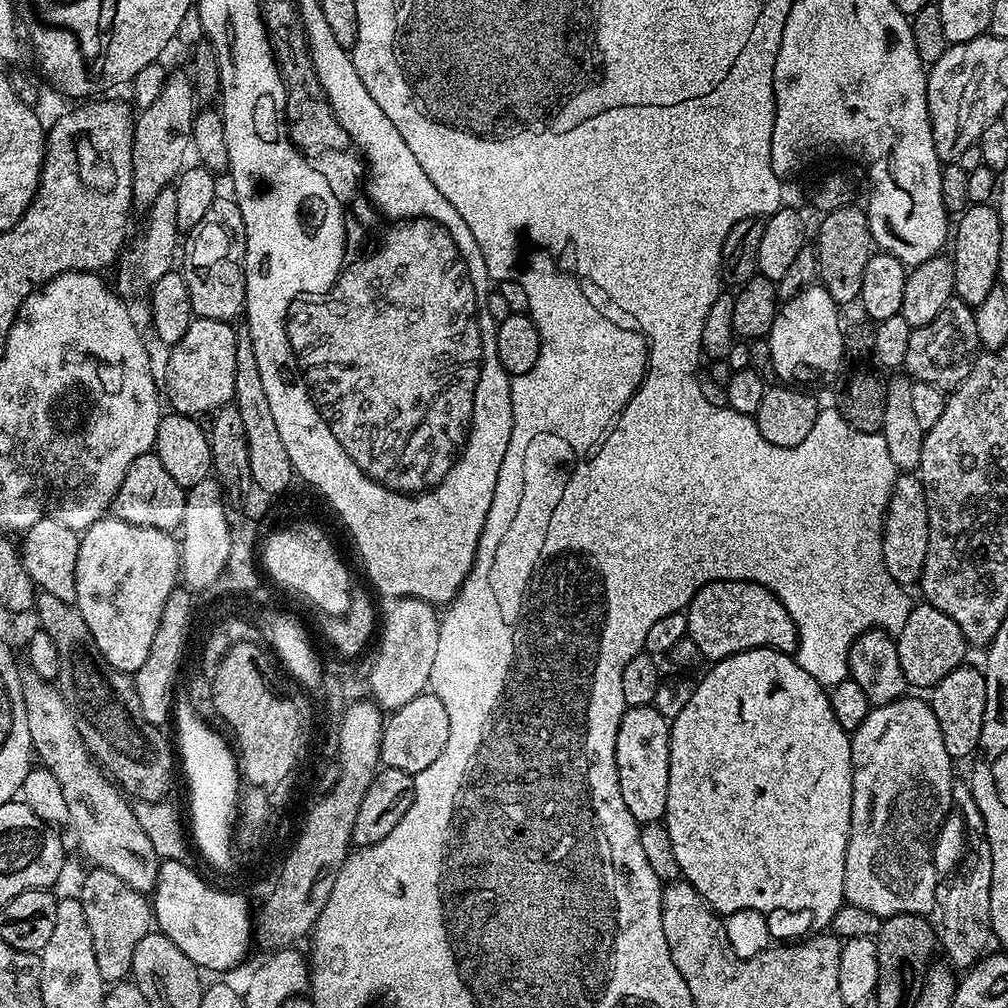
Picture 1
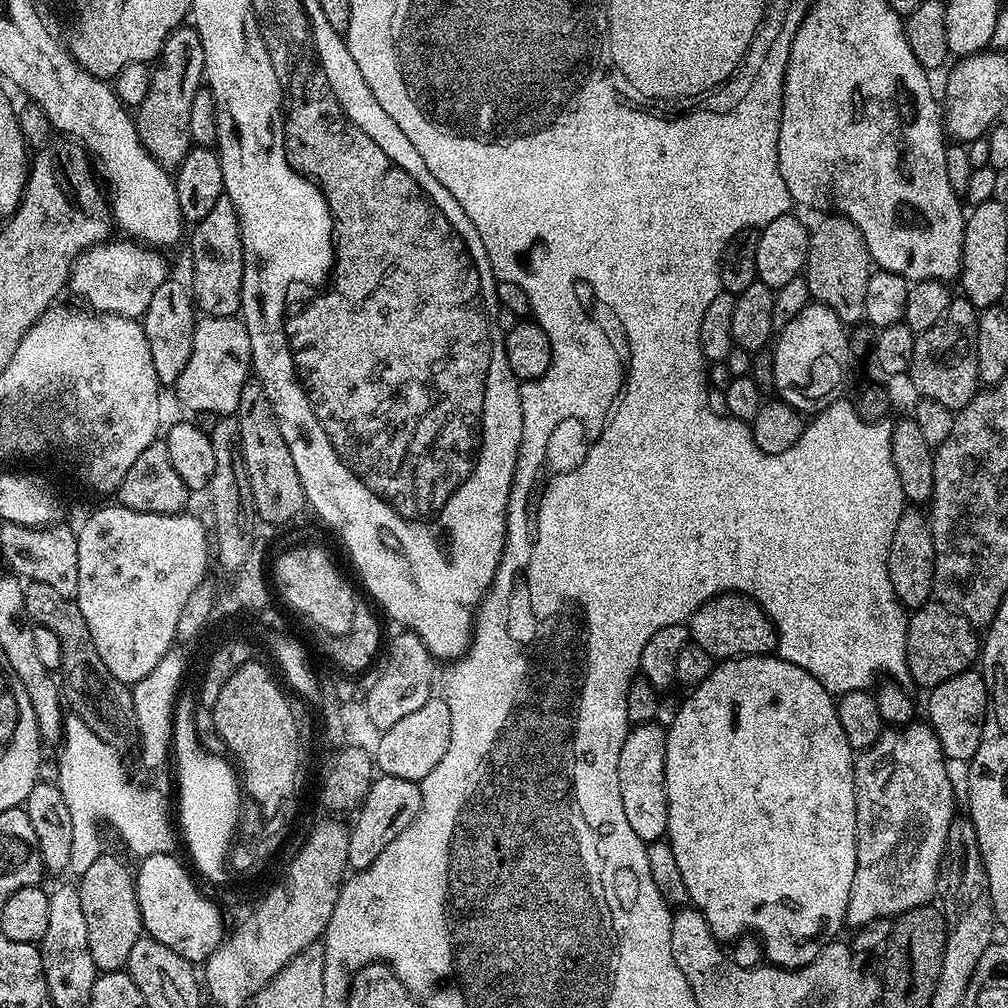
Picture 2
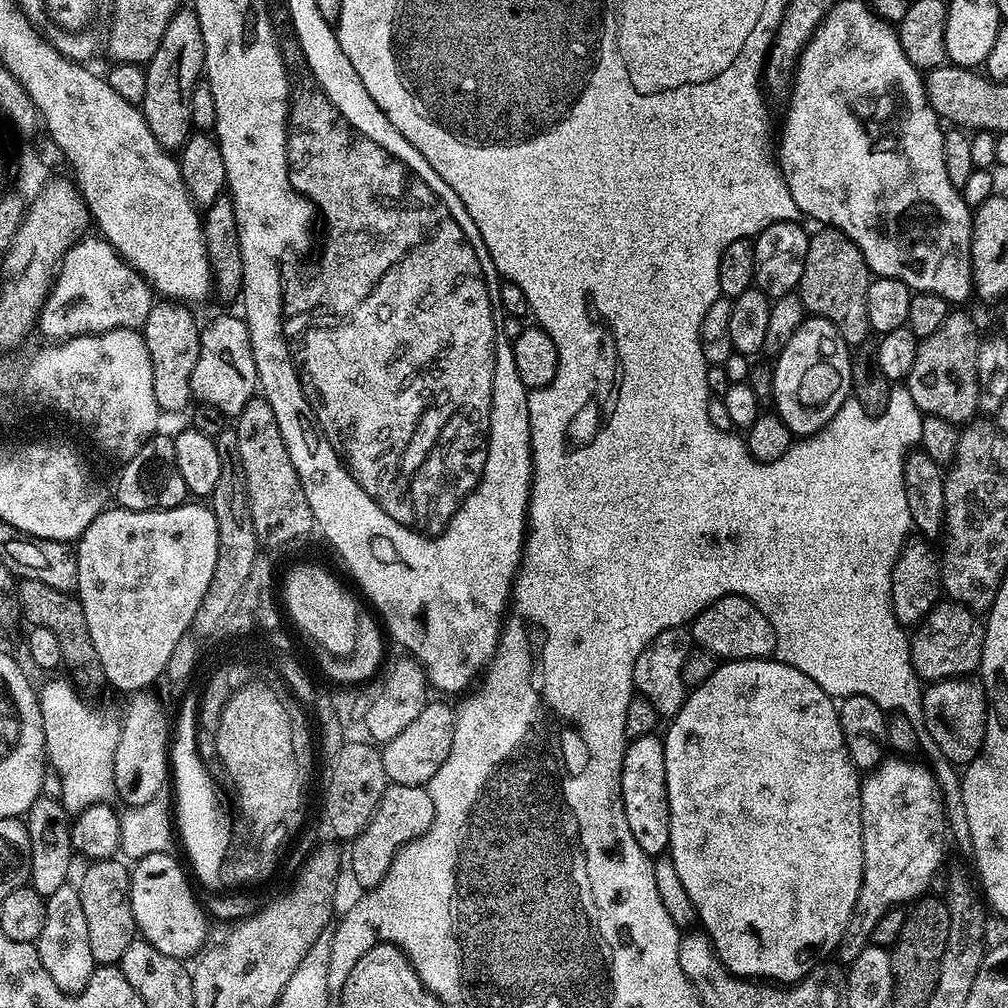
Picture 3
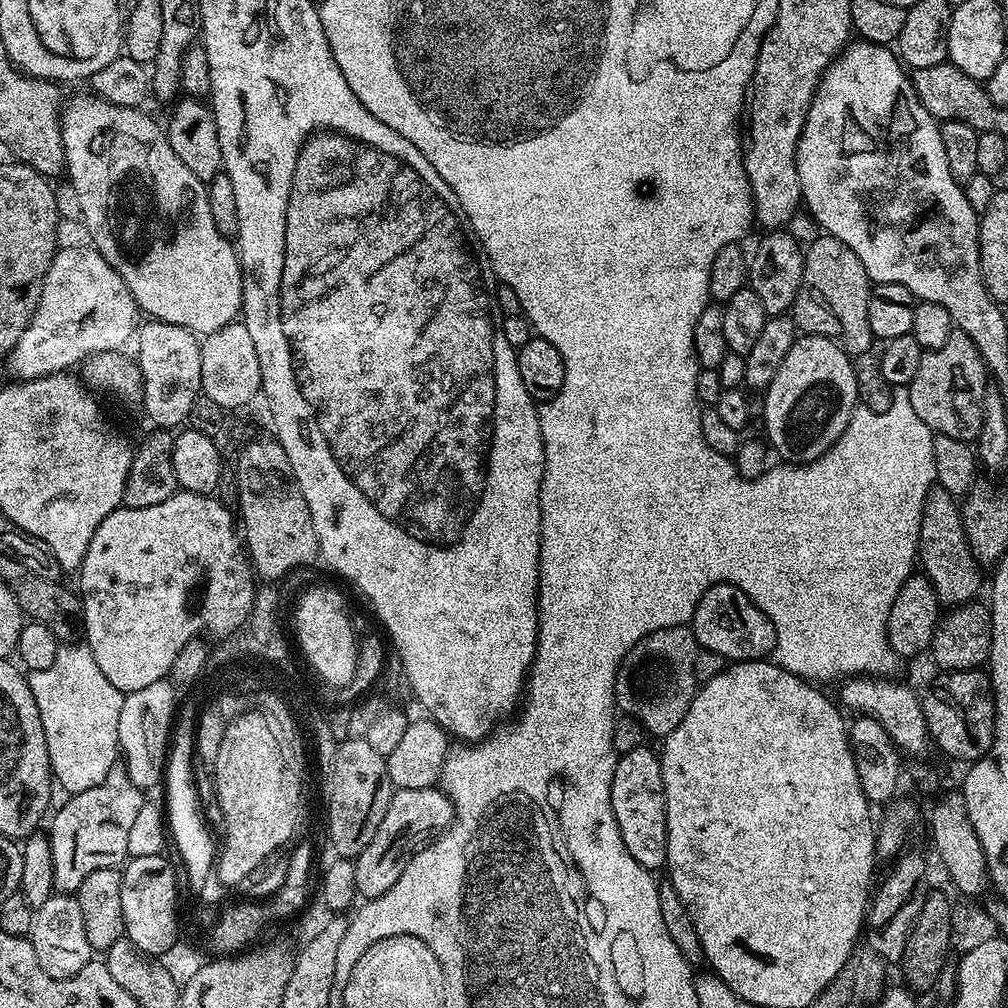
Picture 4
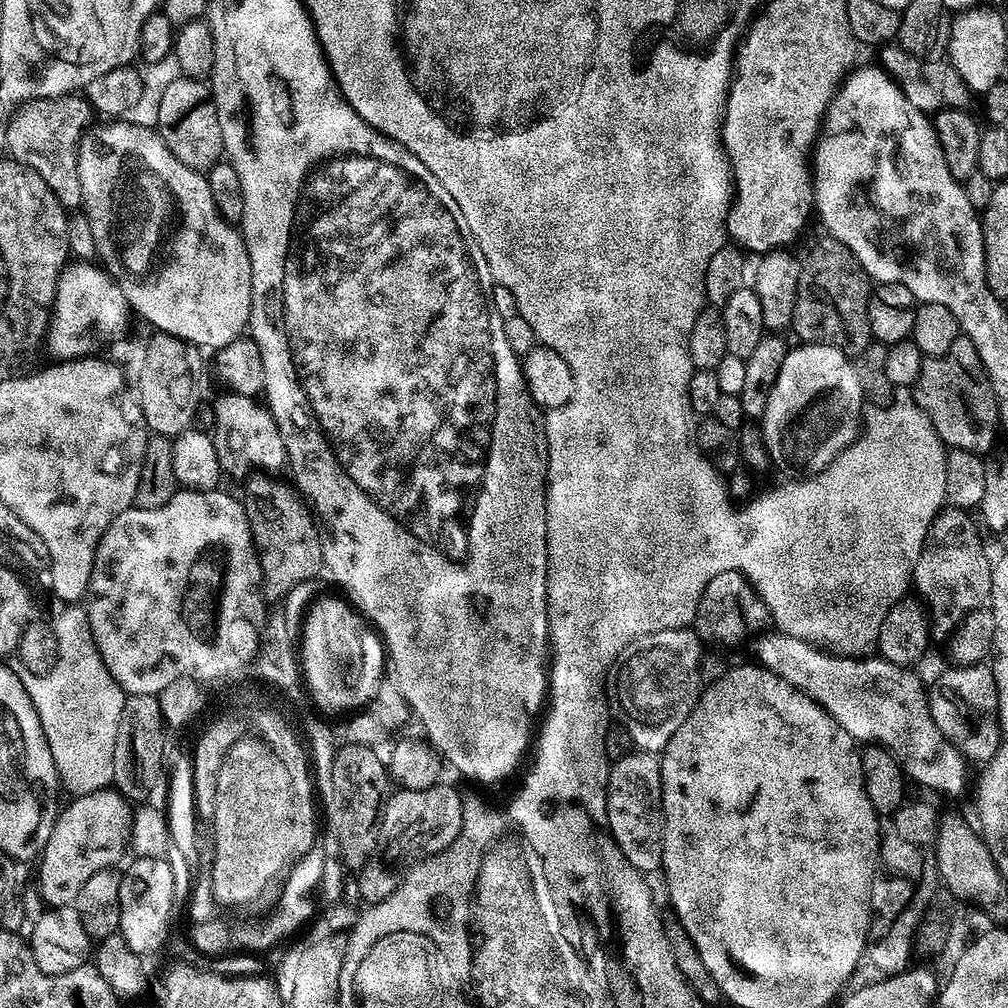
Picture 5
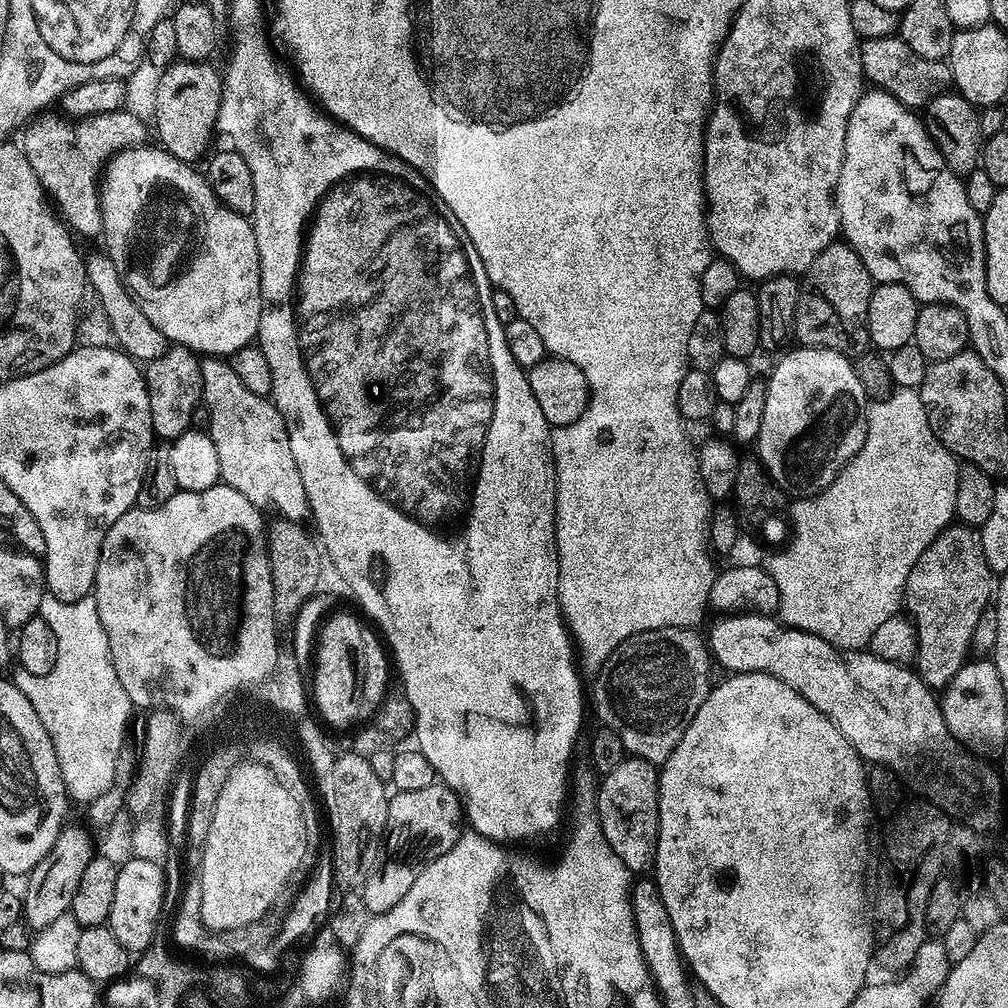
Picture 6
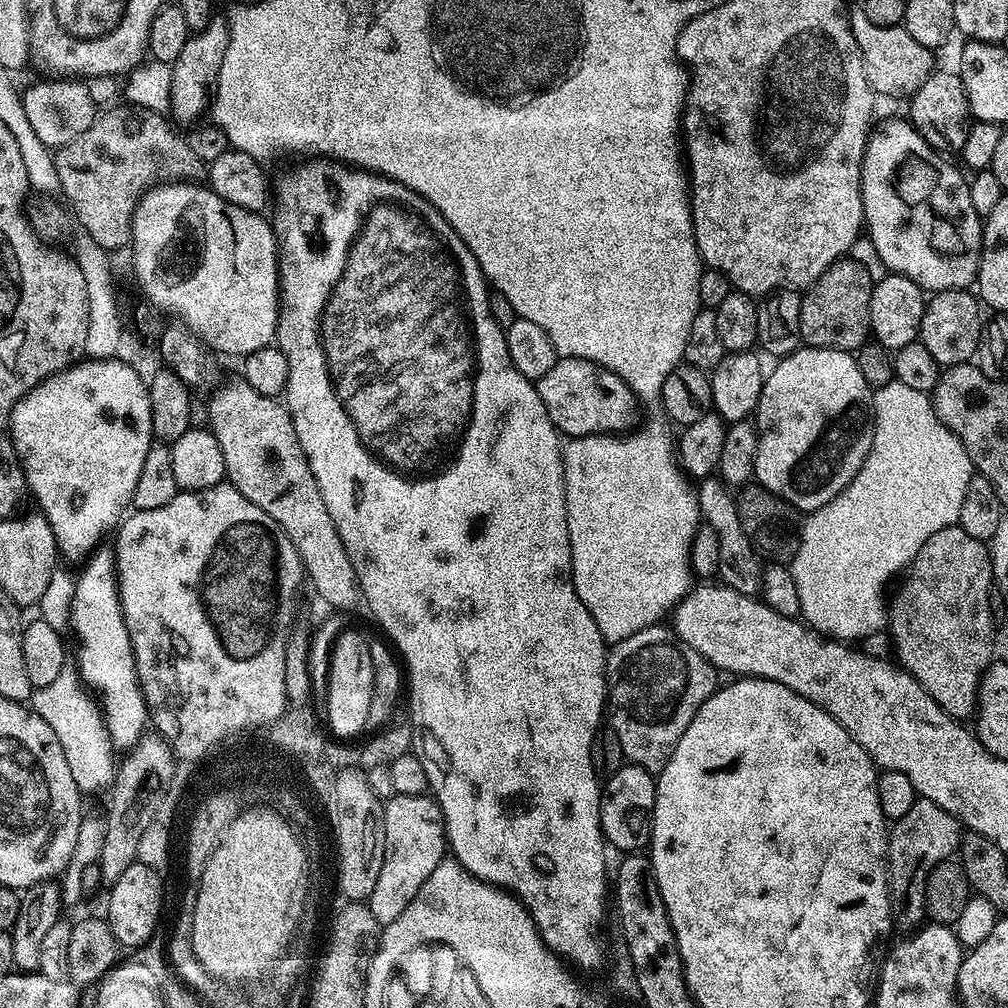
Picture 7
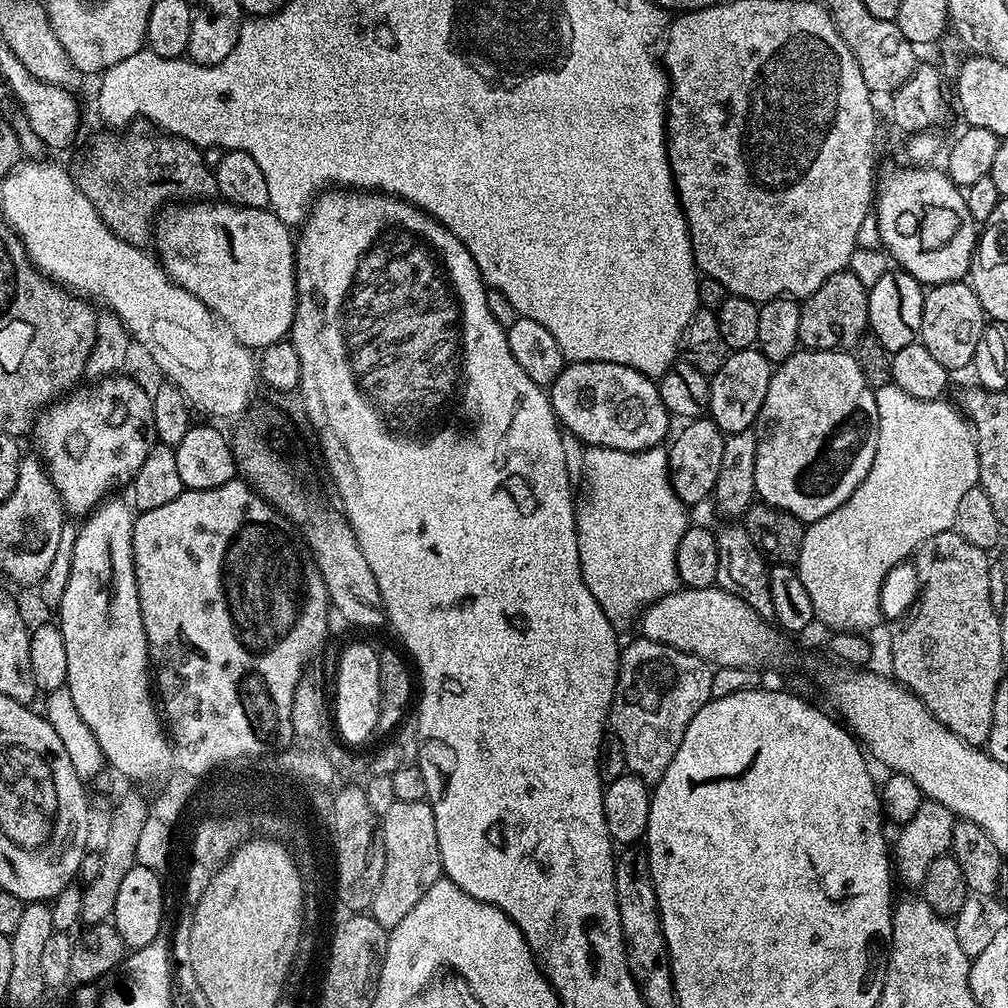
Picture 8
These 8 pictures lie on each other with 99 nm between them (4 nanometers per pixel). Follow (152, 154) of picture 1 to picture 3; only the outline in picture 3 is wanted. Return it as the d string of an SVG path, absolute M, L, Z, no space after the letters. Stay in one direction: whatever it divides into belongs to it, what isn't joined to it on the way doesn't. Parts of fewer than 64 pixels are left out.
M182 6L171 16L154 58L144 68L146 74L146 98L142 111L150 134L158 138L162 147L169 150L183 148L194 127L191 120L191 94L196 81L201 79L204 67L205 42L201 23L193 7Z

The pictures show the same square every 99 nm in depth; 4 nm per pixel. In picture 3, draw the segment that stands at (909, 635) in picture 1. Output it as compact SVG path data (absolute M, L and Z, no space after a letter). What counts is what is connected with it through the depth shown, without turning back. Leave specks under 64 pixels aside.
M944 600L932 608L930 615L915 629L910 640L912 665L921 681L935 683L938 680L960 678L979 669L986 628L983 619L975 619L974 616L975 613L959 601Z

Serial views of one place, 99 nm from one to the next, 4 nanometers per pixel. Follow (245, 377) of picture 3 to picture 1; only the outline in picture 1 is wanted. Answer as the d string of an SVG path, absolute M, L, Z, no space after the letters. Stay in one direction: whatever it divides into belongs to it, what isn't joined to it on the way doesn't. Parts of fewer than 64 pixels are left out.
M196 318L193 319L192 325L186 330L186 334L182 334L182 338L178 343L171 345L170 351L172 352L168 356L168 369L164 372L164 380L162 376L162 384L168 387L168 396L166 392L166 400L170 405L171 411L180 412L184 416L190 416L195 418L198 414L202 414L203 411L215 412L217 408L223 406L223 404L233 403L232 395L234 394L234 354L236 353L236 328L227 320L215 320L214 318Z

